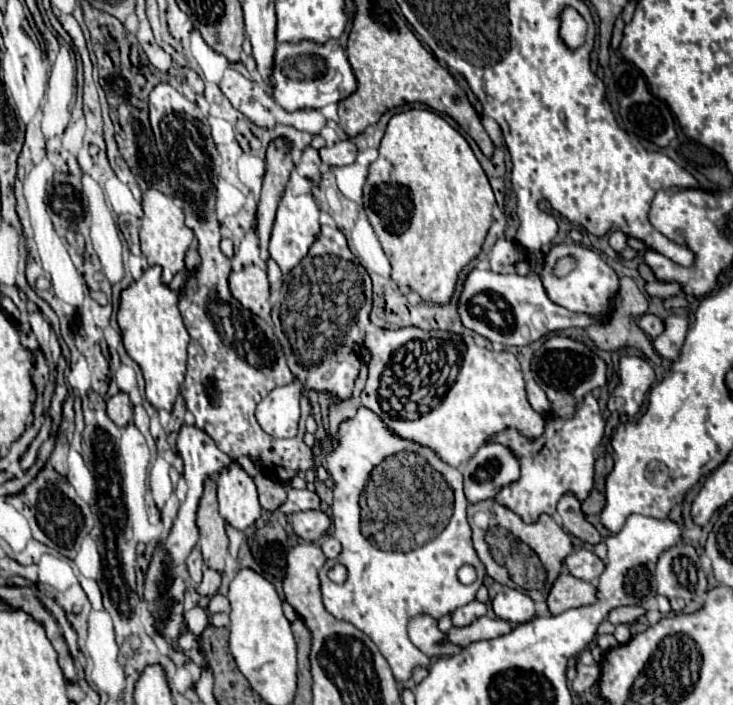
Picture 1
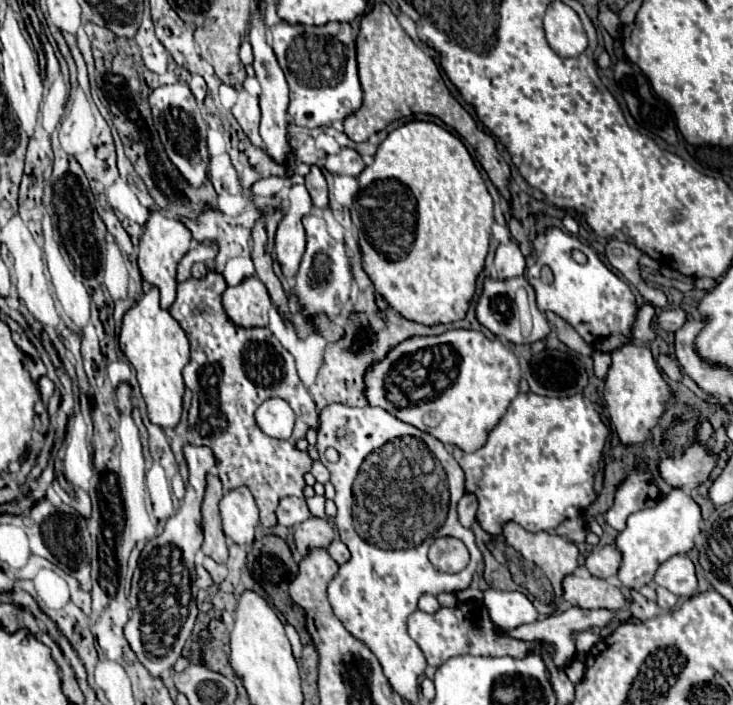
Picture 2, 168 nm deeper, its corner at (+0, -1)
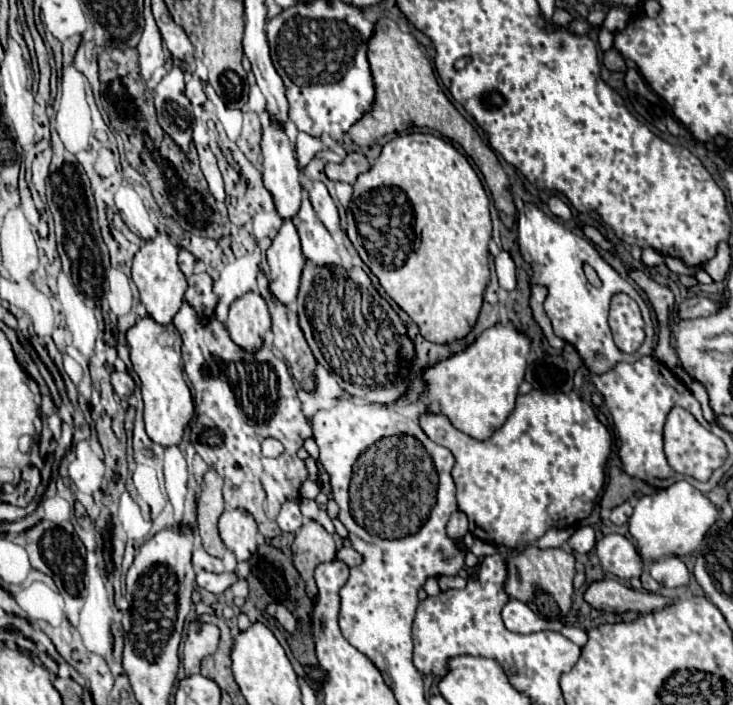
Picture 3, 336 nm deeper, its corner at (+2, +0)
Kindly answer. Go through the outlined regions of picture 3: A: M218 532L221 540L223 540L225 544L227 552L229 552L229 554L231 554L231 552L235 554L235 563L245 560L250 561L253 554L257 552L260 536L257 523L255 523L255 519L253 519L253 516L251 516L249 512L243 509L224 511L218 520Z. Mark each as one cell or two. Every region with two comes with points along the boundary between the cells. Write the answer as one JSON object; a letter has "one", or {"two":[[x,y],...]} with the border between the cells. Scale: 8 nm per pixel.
{"A":"one"}

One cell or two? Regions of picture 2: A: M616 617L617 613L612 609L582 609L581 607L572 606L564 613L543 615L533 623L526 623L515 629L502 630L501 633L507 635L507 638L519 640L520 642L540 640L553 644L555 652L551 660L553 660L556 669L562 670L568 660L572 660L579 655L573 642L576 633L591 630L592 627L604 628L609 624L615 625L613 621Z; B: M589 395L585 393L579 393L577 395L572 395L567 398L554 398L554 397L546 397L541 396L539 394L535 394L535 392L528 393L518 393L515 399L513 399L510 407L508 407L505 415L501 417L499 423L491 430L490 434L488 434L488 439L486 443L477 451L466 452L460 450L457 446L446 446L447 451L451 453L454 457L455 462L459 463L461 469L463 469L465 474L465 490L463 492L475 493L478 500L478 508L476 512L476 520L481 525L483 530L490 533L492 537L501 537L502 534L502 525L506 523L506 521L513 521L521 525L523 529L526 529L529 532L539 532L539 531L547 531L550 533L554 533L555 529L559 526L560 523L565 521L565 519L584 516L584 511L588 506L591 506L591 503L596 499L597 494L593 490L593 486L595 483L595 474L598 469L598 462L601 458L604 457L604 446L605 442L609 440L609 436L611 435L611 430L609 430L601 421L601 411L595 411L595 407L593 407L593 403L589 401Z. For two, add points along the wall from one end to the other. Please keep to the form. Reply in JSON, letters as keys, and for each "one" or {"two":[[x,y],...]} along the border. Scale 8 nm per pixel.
{"A":"one","B":"one"}

